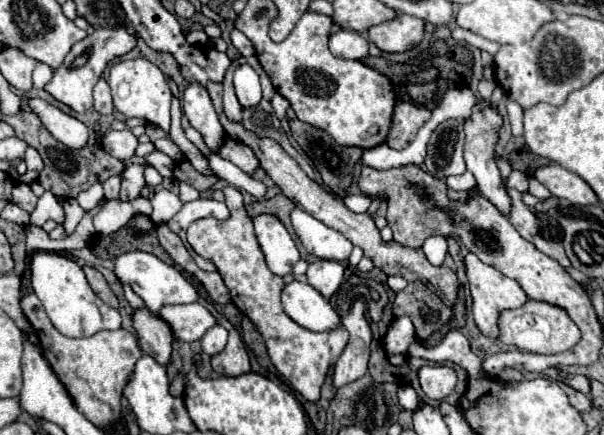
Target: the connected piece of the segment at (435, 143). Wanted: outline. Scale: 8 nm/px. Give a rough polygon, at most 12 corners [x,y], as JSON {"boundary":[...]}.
{"boundary":[[461,121],[441,123],[429,139],[427,173],[463,175]]}

